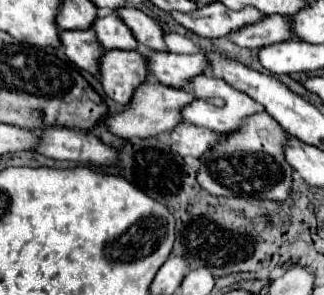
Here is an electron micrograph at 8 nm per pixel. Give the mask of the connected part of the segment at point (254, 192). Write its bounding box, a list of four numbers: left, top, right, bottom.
[198,112,292,200]

